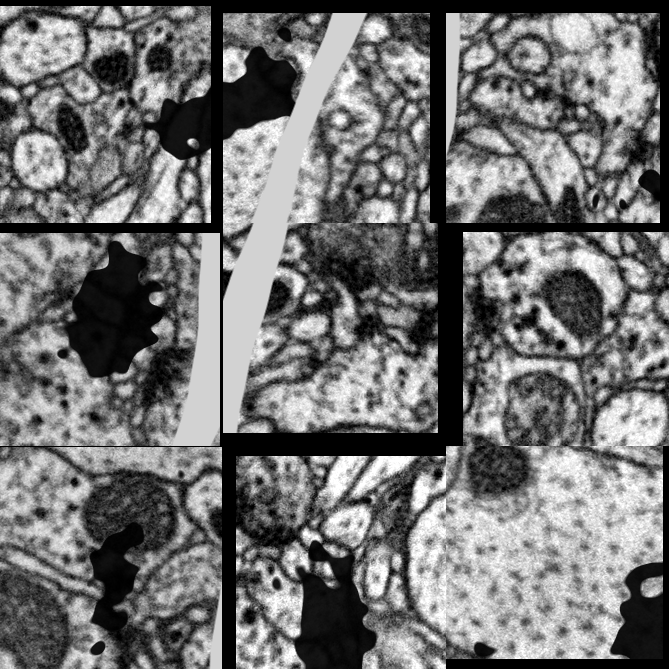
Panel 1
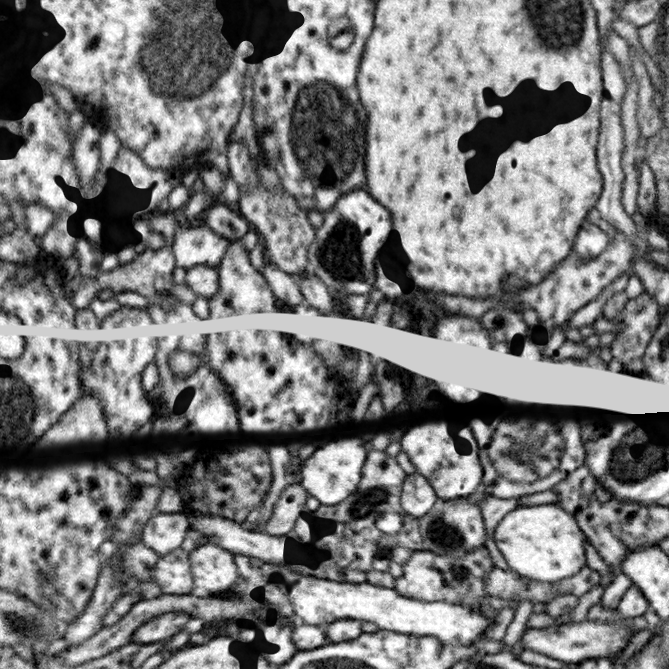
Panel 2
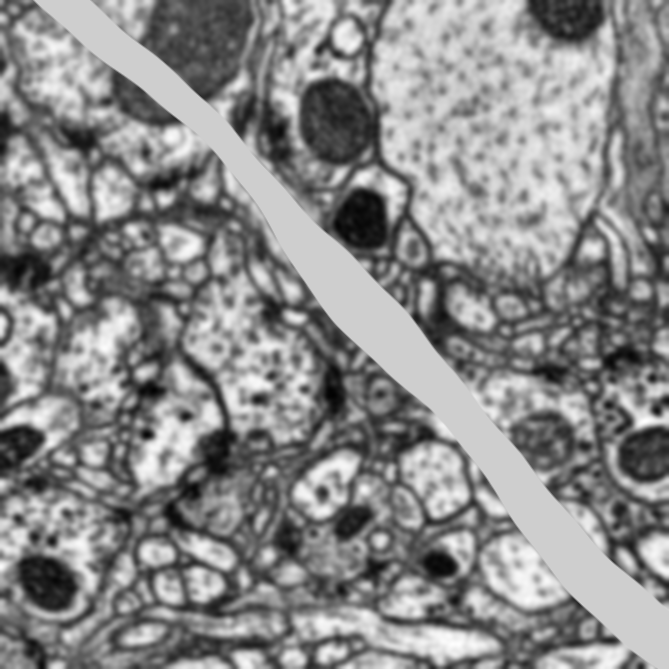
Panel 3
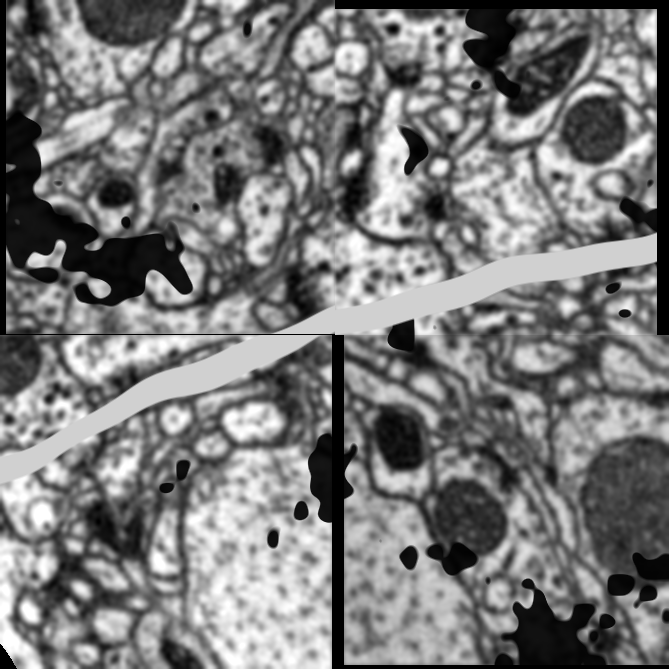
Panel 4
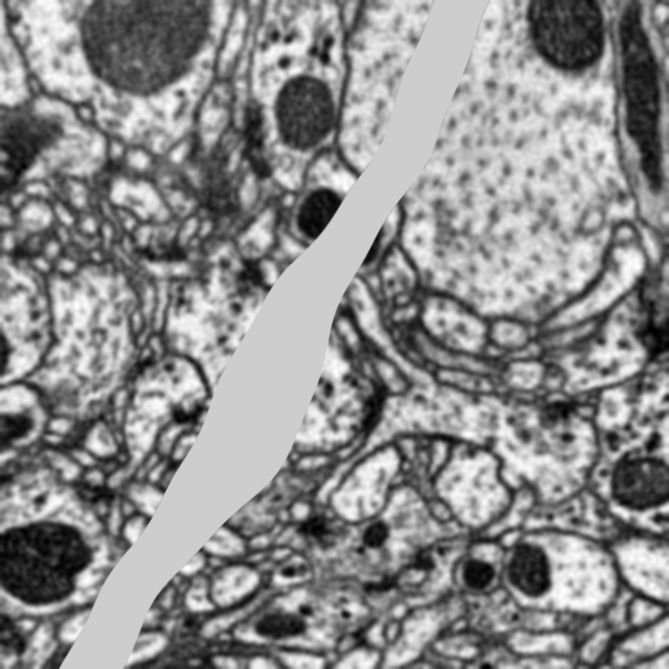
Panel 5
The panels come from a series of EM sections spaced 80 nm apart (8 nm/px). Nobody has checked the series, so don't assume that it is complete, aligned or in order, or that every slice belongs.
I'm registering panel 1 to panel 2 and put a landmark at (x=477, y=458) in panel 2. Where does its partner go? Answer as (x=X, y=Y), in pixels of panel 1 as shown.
(x=58, y=15)

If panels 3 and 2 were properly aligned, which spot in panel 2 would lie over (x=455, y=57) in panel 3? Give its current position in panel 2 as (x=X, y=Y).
(x=447, y=63)

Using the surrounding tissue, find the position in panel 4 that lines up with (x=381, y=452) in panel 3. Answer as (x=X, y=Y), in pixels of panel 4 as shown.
(x=233, y=270)

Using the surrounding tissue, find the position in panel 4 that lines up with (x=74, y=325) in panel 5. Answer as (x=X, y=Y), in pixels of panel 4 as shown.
(x=526, y=204)

